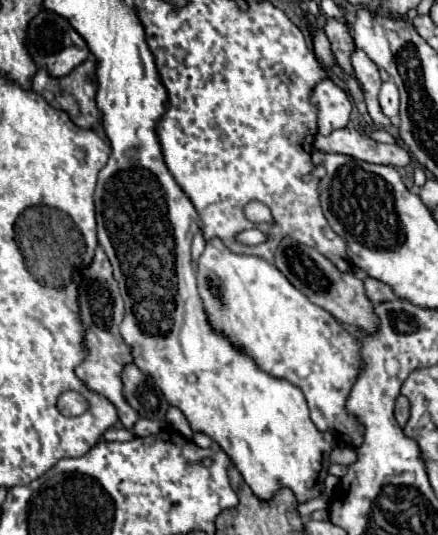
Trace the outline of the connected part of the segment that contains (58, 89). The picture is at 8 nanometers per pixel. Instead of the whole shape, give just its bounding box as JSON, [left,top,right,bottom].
[33,56,101,130]

